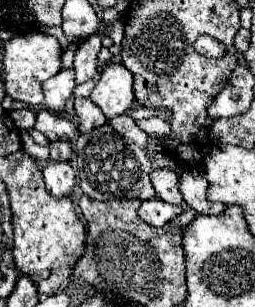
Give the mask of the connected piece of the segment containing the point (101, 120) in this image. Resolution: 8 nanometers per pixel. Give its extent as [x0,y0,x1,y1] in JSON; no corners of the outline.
[75,97,107,133]

